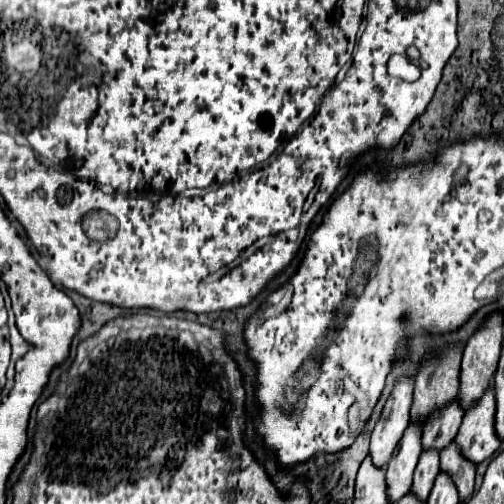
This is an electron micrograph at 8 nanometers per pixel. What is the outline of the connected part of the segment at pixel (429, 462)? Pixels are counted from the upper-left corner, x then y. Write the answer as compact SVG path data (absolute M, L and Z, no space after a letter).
M426 449L420 455L420 461L416 465L414 471L414 483L412 483L412 491L418 497L428 497L428 489L432 489L432 477L436 477L440 469L440 451L438 449Z

